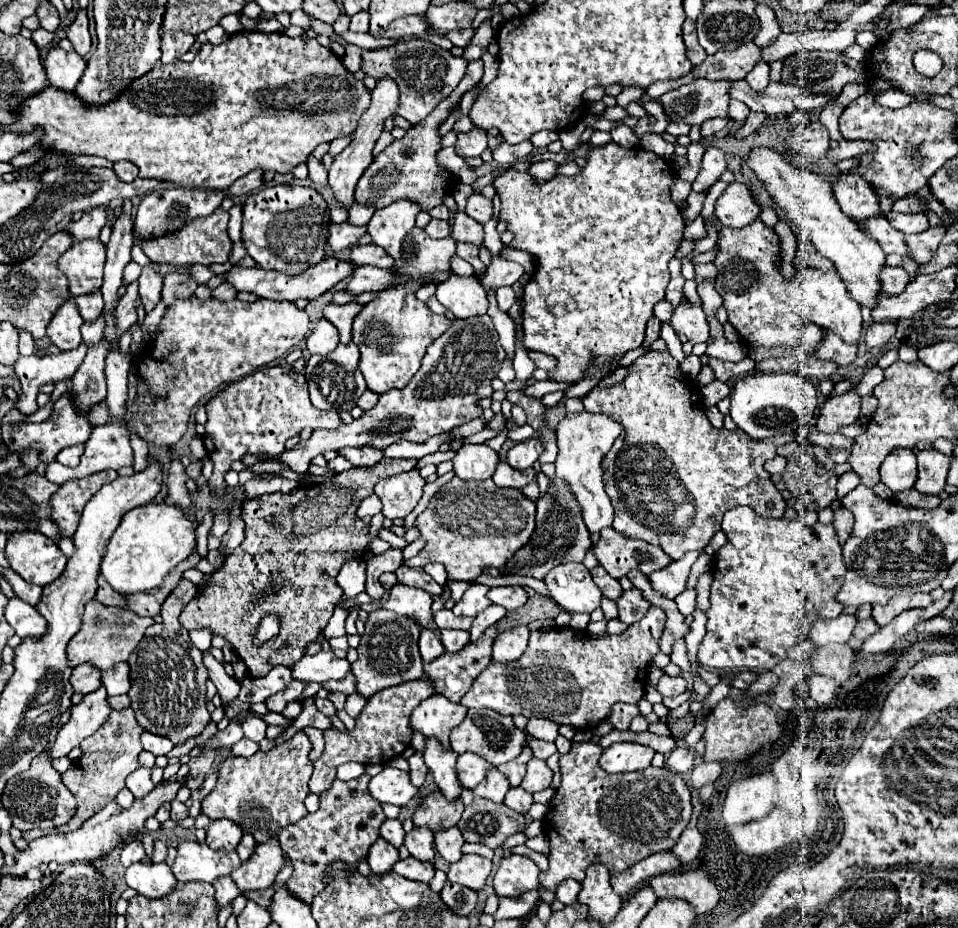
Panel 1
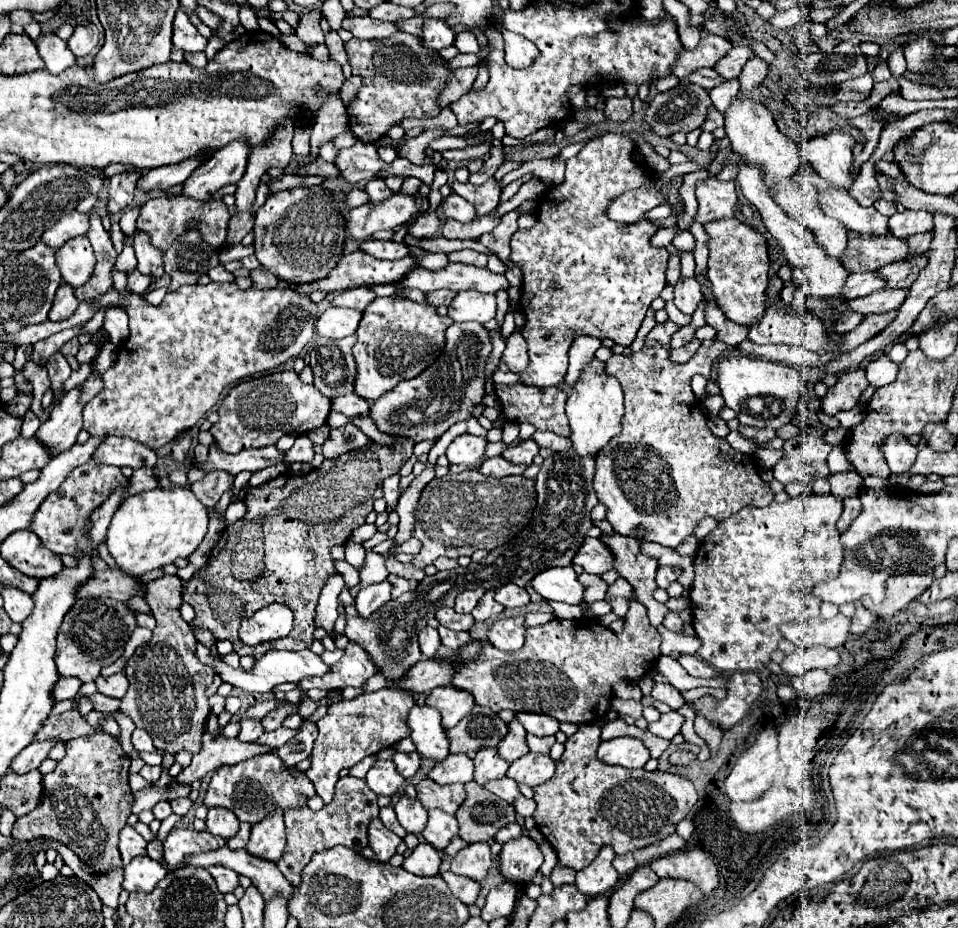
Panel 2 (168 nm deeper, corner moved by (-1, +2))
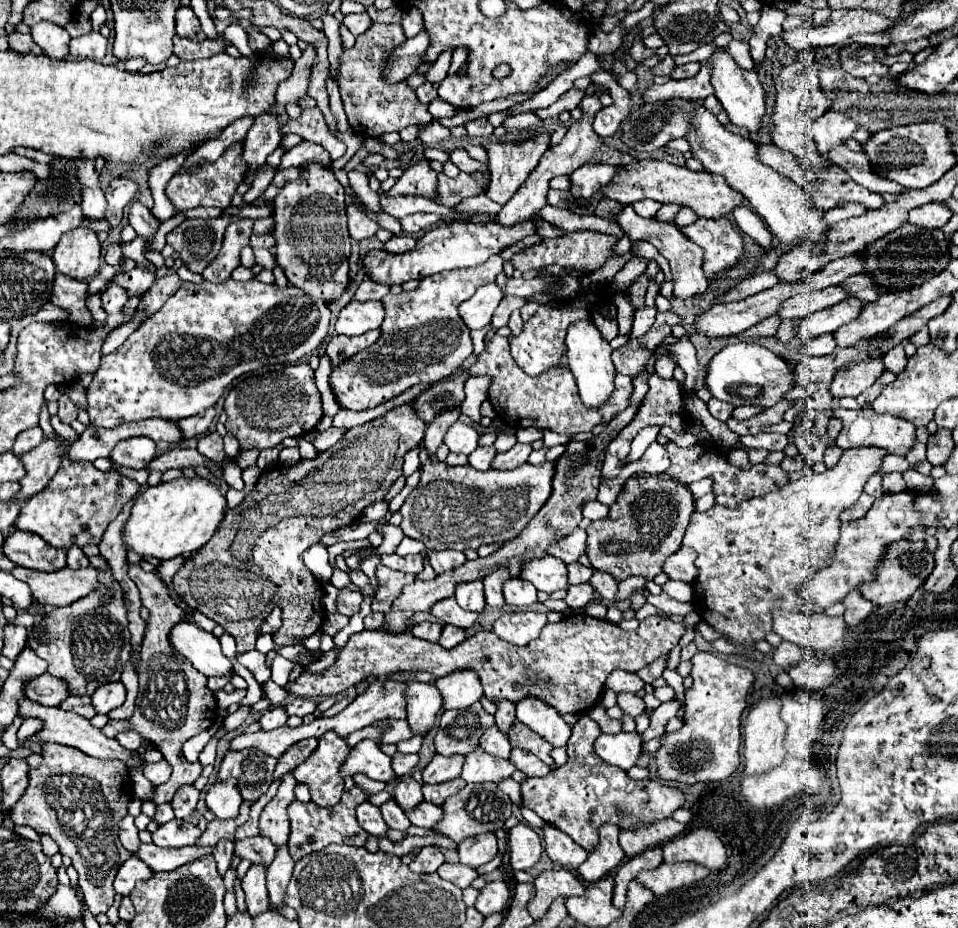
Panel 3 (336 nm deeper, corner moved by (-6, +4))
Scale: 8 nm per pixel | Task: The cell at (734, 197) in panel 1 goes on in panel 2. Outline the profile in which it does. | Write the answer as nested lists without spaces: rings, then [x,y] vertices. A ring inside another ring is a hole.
[[[707,178],[705,182],[699,182],[697,202],[699,202],[697,222],[701,224],[719,218],[735,218],[735,212],[739,208],[735,182],[733,180],[721,182],[717,178]]]

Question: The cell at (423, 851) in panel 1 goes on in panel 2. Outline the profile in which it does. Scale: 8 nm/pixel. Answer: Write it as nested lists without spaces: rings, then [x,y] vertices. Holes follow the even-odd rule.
[[[401,796],[393,808],[395,808],[395,812],[397,812],[397,820],[401,822],[401,826],[403,826],[409,834],[419,836],[419,834],[425,830],[427,810],[425,810],[417,800],[411,800],[411,798],[407,798],[407,796]]]

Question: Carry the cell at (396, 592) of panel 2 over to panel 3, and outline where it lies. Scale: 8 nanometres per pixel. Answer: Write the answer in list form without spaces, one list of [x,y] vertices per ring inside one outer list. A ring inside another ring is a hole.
[[[378,566],[376,576],[380,582],[380,588],[372,600],[372,610],[380,612],[380,614],[388,614],[390,606],[394,604],[394,600],[402,592],[402,588],[414,580],[414,574],[390,570],[386,566]]]

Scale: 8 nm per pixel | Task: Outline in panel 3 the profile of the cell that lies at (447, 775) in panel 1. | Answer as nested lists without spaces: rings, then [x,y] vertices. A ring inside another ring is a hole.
[[[406,680],[406,710],[408,710],[408,724],[414,730],[414,734],[426,734],[436,714],[442,706],[442,696],[438,694],[438,688],[434,682],[424,684],[418,680]]]

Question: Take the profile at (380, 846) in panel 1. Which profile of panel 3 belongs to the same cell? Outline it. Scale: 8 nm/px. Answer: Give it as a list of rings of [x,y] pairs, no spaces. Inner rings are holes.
[[[362,802],[362,804],[356,808],[356,818],[358,818],[360,826],[362,826],[368,834],[372,834],[372,836],[378,836],[378,838],[380,838],[380,836],[384,836],[386,830],[388,830],[388,826],[386,826],[386,822],[384,822],[384,818],[382,818],[380,808],[374,806],[372,802]]]

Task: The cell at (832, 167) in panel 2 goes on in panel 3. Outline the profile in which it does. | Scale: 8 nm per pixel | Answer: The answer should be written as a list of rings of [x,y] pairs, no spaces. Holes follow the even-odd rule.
[[[828,110],[812,124],[812,134],[818,146],[818,152],[826,156],[834,144],[842,144],[842,140],[852,136],[856,128],[858,124],[848,114],[840,114],[838,110]]]

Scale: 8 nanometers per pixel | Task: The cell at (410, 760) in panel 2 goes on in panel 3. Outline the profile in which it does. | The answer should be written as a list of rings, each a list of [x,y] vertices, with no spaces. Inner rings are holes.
[[[396,752],[392,756],[392,770],[396,774],[410,774],[414,770],[414,766],[418,764],[418,754],[402,754],[402,752]]]

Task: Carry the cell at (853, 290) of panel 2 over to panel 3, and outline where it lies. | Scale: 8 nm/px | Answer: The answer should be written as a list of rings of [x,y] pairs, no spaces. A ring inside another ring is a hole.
[[[830,286],[824,290],[816,290],[816,292],[796,294],[796,296],[788,298],[786,302],[782,302],[782,308],[776,312],[776,316],[780,316],[780,320],[804,318],[808,314],[834,306],[836,302],[842,302],[844,298],[848,298],[848,294],[840,286]]]

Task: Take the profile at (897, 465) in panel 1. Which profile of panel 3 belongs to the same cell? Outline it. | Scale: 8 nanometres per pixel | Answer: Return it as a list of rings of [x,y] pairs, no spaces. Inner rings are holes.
[[[844,412],[842,430],[836,438],[840,448],[860,448],[860,446],[880,446],[890,454],[906,456],[916,440],[916,428],[912,422],[898,418],[894,414],[876,412]]]

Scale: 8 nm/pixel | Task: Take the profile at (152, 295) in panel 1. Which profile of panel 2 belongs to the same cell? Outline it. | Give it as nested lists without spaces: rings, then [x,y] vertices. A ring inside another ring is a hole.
[[[135,232],[135,254],[139,260],[137,270],[141,274],[147,274],[153,278],[153,284],[157,284],[165,272],[163,272],[163,254],[149,244],[149,238],[143,232]]]

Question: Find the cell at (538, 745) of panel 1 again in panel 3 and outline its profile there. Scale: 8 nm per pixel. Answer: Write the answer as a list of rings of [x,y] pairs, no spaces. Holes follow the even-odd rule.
[[[514,720],[510,732],[508,732],[508,740],[512,744],[512,748],[522,748],[528,750],[532,754],[536,754],[542,762],[546,762],[548,766],[554,766],[554,760],[550,758],[552,752],[552,744],[548,744],[546,740],[542,740],[538,734],[534,734],[528,726],[524,726],[522,722]]]

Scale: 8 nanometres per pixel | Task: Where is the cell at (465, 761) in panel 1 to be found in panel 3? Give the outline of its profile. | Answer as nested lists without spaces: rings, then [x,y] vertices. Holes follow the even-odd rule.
[[[436,754],[432,762],[422,770],[422,780],[424,784],[440,784],[452,778],[460,776],[464,764],[464,756],[440,756]]]

